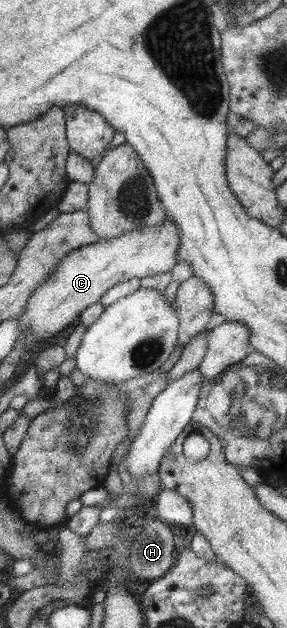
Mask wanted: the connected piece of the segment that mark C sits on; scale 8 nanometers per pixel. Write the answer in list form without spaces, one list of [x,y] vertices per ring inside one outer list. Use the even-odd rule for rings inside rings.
[[[165,214],[163,222],[157,226],[123,232],[111,240],[97,240],[67,253],[55,265],[51,275],[47,275],[47,279],[43,279],[43,283],[29,296],[23,313],[17,317],[19,337],[21,334],[27,336],[21,343],[23,351],[29,350],[35,342],[55,336],[71,322],[78,321],[79,313],[90,304],[99,302],[113,284],[170,271],[177,262],[177,245],[177,226]]]

